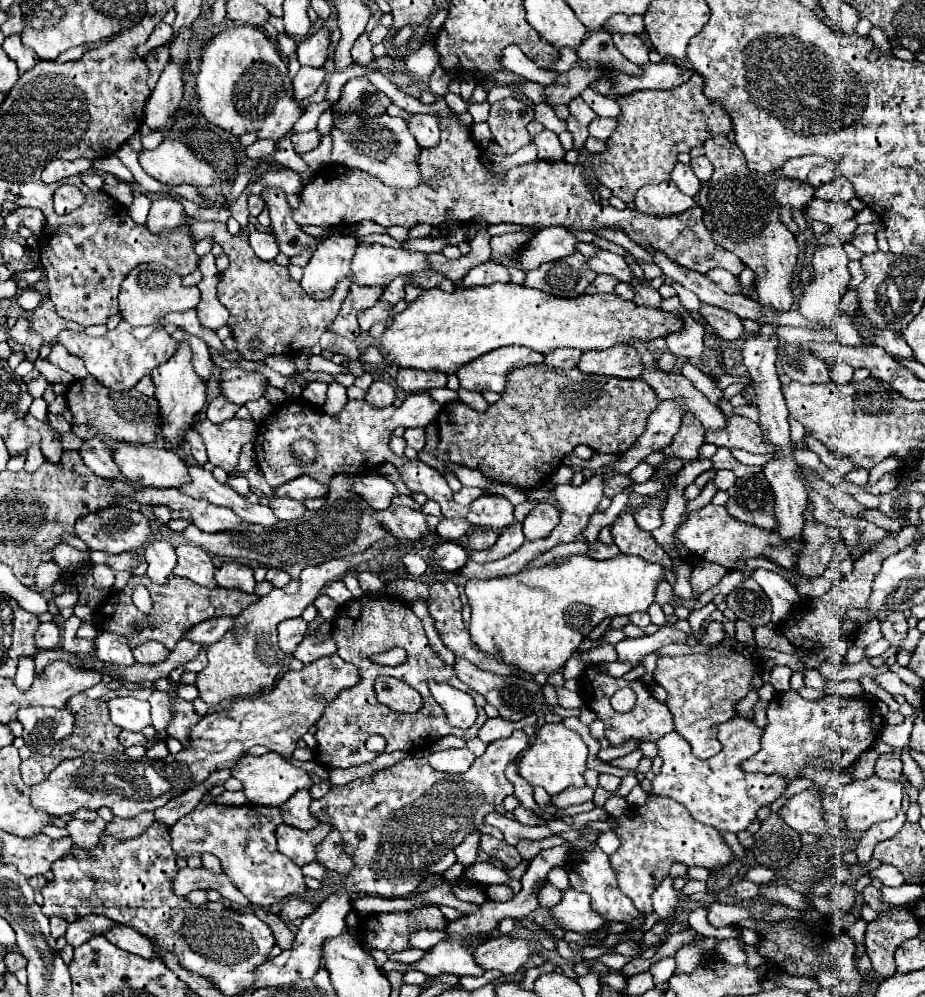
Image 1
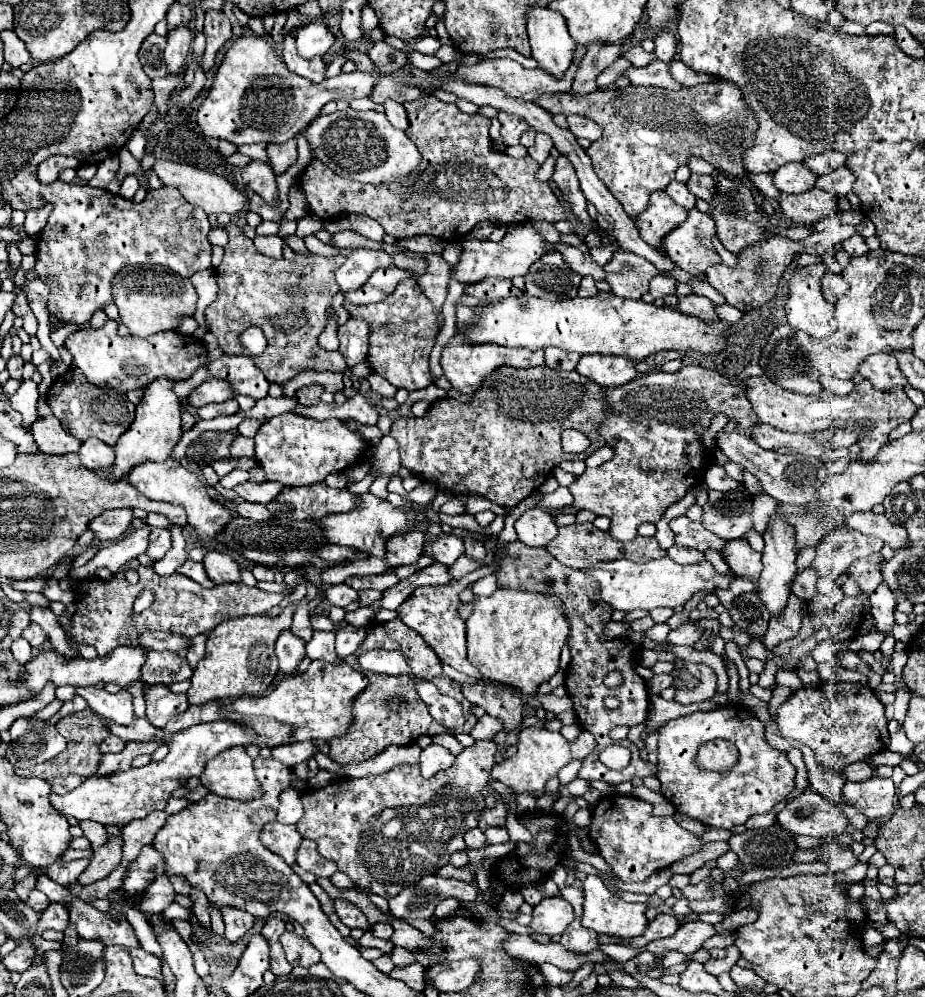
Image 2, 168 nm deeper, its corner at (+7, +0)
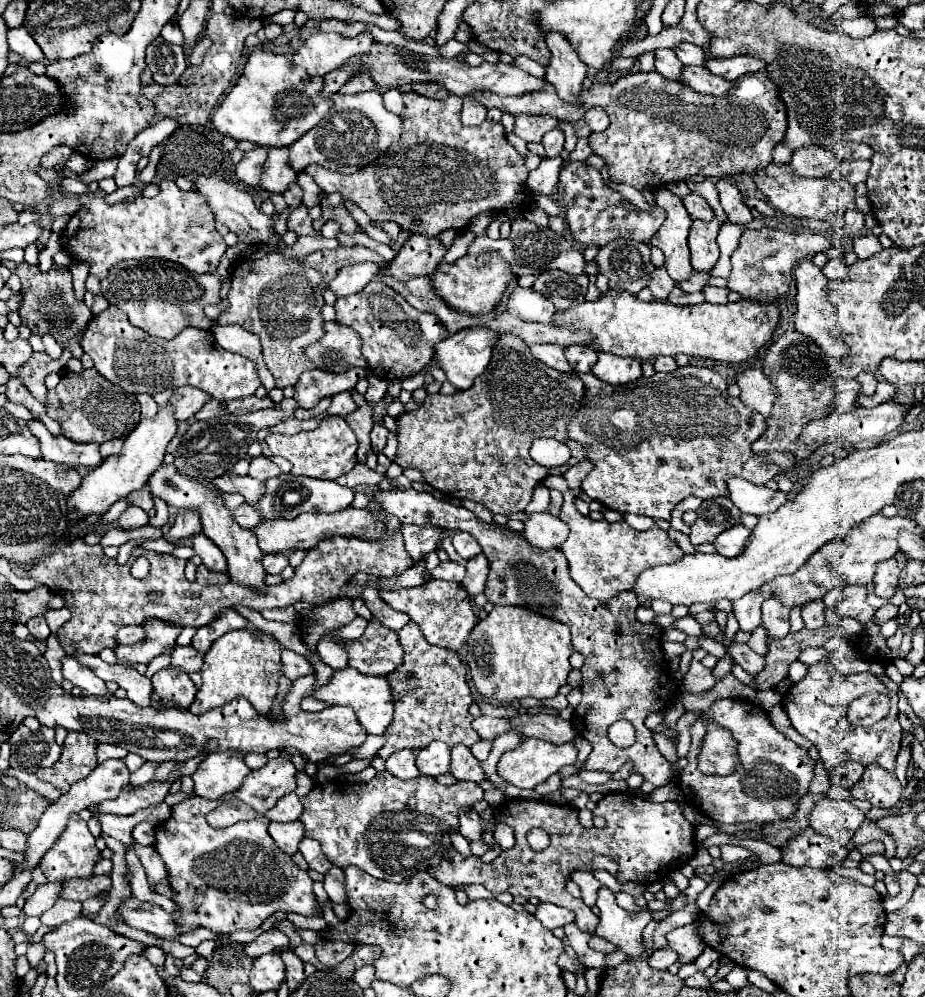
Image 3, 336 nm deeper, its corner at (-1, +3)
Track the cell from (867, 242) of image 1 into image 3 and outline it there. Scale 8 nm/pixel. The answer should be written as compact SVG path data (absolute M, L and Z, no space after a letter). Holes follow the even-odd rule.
M862 232L860 236L854 238L854 252L858 258L874 256L880 250L882 250L882 244L878 242L878 238L872 232Z

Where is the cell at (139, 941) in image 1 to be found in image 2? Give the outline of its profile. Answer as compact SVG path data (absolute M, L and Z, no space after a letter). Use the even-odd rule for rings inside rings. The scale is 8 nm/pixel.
M130 947L128 953L132 955L132 961L134 961L134 969L136 973L140 975L146 975L146 977L156 977L162 981L162 973L160 973L160 959L146 953L142 947Z

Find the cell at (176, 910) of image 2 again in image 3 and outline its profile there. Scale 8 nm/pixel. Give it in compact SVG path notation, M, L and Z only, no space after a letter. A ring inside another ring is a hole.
M124 898L120 908L120 916L132 928L146 930L164 940L176 940L176 922L164 912L160 906L152 906L148 902L138 902L136 898Z

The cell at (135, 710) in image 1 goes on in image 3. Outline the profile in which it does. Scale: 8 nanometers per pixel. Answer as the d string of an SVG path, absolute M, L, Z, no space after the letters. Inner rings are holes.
M64 656L64 658L62 658L62 676L64 676L66 680L70 680L74 686L82 688L84 694L110 696L110 694L106 692L106 684L104 684L102 680L98 680L88 666L76 662L72 656Z

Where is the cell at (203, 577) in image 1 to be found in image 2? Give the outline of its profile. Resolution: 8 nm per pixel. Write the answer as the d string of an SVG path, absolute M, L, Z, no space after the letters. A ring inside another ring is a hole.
M188 557L188 559L186 559L186 563L184 563L184 565L180 565L176 571L178 571L178 573L182 573L182 575L186 575L186 577L190 577L190 579L192 579L192 581L196 581L196 583L200 583L202 587L212 587L212 585L214 585L214 583L208 579L208 575L206 575L206 571L204 571L202 563L192 561L190 557Z

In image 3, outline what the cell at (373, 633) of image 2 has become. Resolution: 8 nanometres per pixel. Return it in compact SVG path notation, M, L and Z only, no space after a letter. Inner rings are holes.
M410 622L398 632L400 644L404 648L404 662L396 672L388 674L394 698L394 720L386 728L386 744L378 750L380 758L388 758L392 752L404 748L424 748L432 740L442 740L450 748L456 744L472 746L480 736L472 728L472 716L468 712L474 702L468 682L466 666L460 656L448 648L438 648L426 642L420 628Z

